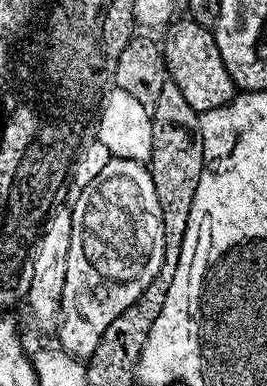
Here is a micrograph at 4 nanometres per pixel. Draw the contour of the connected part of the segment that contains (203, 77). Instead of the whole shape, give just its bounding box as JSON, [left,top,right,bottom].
[161,19,237,113]

